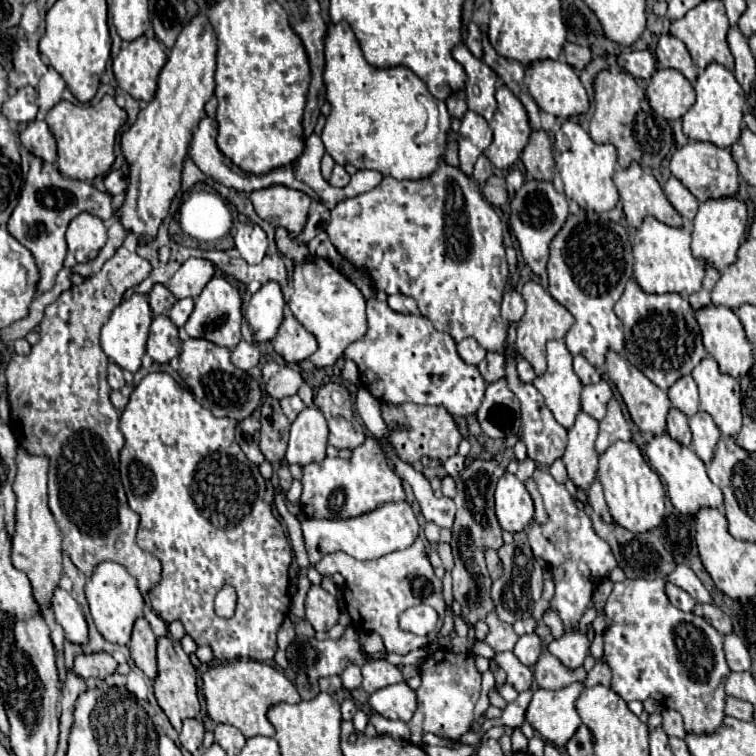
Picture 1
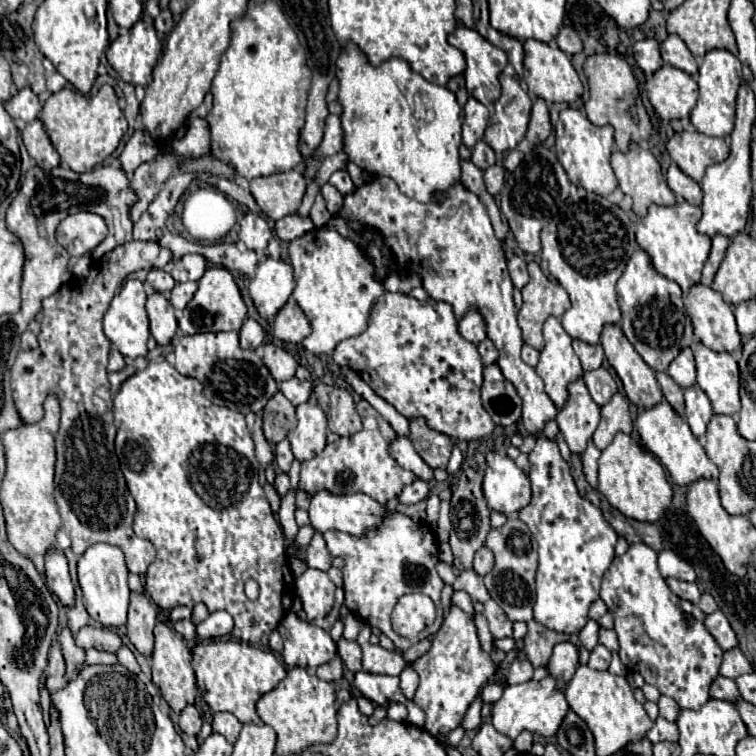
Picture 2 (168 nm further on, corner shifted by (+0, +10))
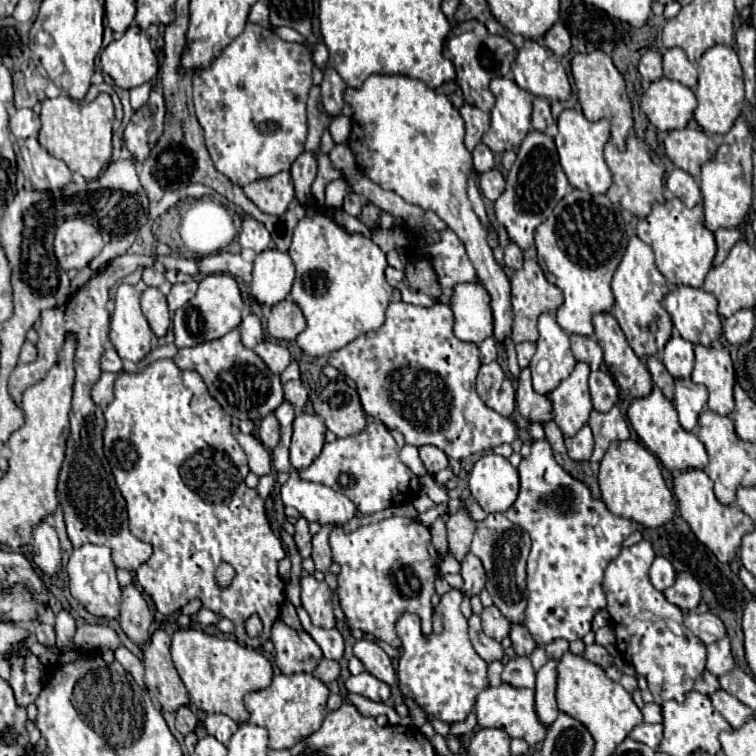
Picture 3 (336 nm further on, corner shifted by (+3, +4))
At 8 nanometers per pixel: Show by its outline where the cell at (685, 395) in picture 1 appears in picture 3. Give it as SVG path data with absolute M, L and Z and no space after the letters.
M674 336L668 344L666 350L662 350L660 360L670 372L672 378L690 378L692 368L694 368L694 346L680 336Z

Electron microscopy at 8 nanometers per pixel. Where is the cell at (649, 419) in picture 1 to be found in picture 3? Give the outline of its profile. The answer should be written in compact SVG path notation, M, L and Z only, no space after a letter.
M596 314L592 322L594 334L604 352L604 362L620 390L632 398L646 398L654 386L650 372L626 342L618 320L612 314Z

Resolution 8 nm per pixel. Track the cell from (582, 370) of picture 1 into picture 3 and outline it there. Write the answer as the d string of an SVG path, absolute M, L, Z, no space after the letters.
M578 334L570 336L572 342L572 352L578 362L586 362L590 370L598 370L602 364L602 350L596 342L596 338L582 338Z

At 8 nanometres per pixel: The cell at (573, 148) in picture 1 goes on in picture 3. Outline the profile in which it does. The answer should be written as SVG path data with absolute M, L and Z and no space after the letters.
M567 109L558 116L558 136L556 150L560 156L560 166L564 168L572 188L584 190L588 194L606 194L612 186L612 174L604 162L604 146L610 138L610 120L588 122L584 114L576 109Z

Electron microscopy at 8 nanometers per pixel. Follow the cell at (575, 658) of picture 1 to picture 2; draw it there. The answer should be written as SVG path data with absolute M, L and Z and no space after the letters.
M559 642L553 648L553 654L549 658L547 670L549 674L555 678L557 682L557 690L563 690L567 686L567 682L571 680L577 664L579 664L579 654L577 654L577 646L571 642Z

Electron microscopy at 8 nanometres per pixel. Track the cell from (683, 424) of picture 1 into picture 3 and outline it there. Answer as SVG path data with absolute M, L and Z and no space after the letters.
M648 358L646 360L646 366L652 374L652 380L654 384L662 390L662 394L666 396L666 400L674 400L674 378L670 378L668 370L662 366L662 362L658 358Z

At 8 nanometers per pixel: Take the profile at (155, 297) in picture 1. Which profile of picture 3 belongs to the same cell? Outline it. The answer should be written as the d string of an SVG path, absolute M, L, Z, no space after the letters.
M150 266L150 268L144 268L144 274L142 274L142 280L146 282L146 286L154 286L154 288L160 288L166 278L164 278L164 272L162 268L156 268L156 266Z

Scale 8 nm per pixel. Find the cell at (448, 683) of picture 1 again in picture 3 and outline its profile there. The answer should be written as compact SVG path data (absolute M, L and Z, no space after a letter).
M450 590L440 598L444 632L432 634L430 638L422 636L420 618L414 614L406 612L396 622L396 634L402 640L402 654L398 664L400 690L406 698L414 700L426 714L434 714L438 720L446 724L464 722L466 716L474 710L476 696L488 686L488 664L476 654L470 642L468 620L460 612L460 602L460 590Z

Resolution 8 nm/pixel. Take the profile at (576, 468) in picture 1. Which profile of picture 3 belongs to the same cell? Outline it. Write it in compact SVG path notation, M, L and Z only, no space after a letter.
M578 362L574 372L550 392L550 400L554 402L554 422L564 438L574 438L580 428L588 424L590 412L594 410L588 392L588 374L590 368L584 362Z

